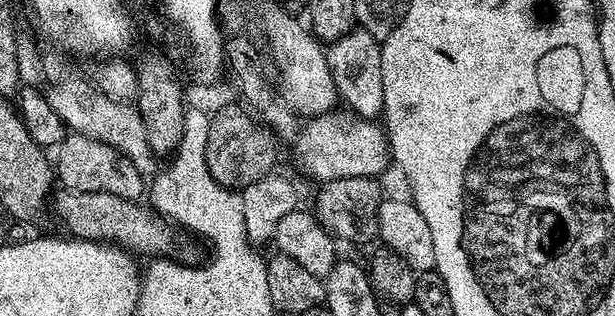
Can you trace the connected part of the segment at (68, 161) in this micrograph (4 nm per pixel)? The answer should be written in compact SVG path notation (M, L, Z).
M65 134L54 151L54 175L65 191L114 193L133 201L139 200L140 194L143 196L146 191L145 176L140 175L133 161L102 140L84 134Z

